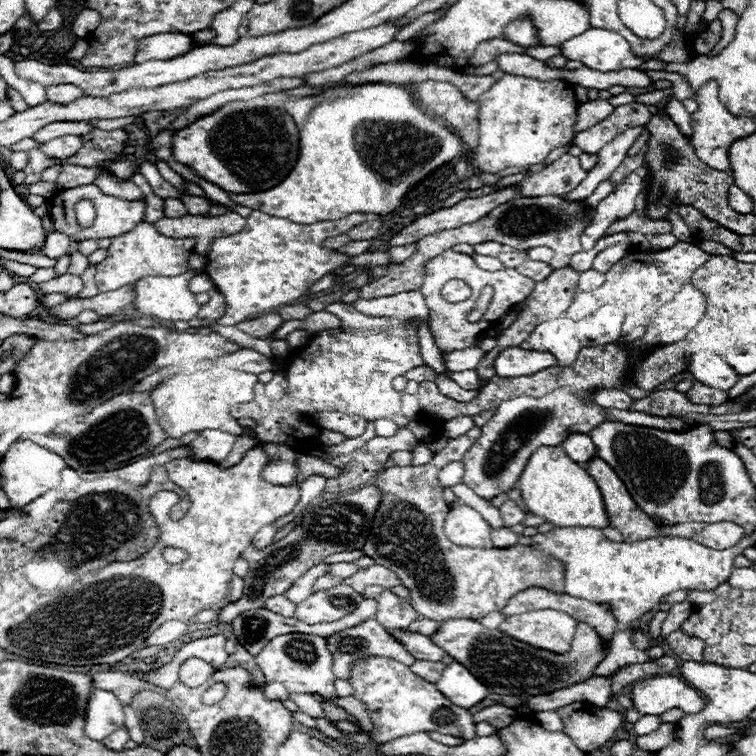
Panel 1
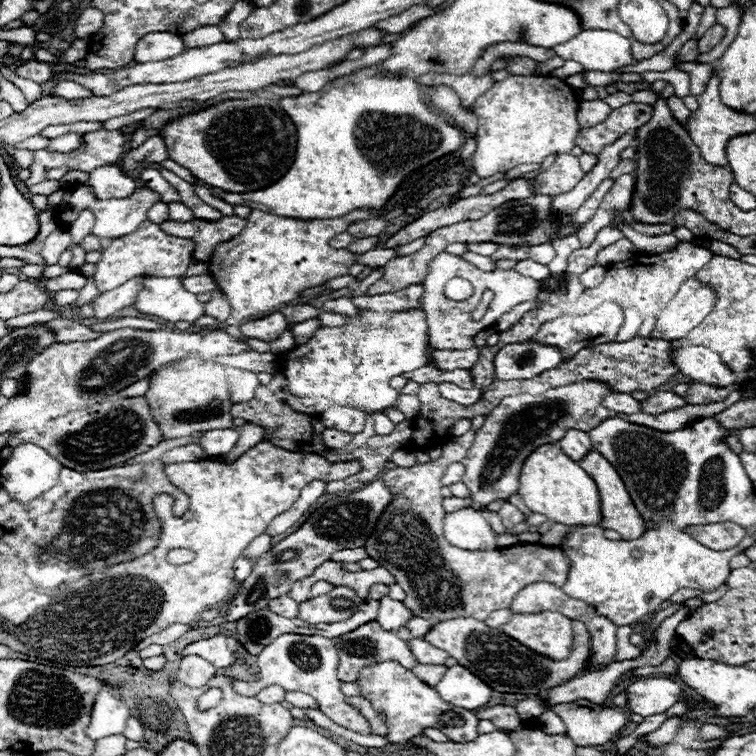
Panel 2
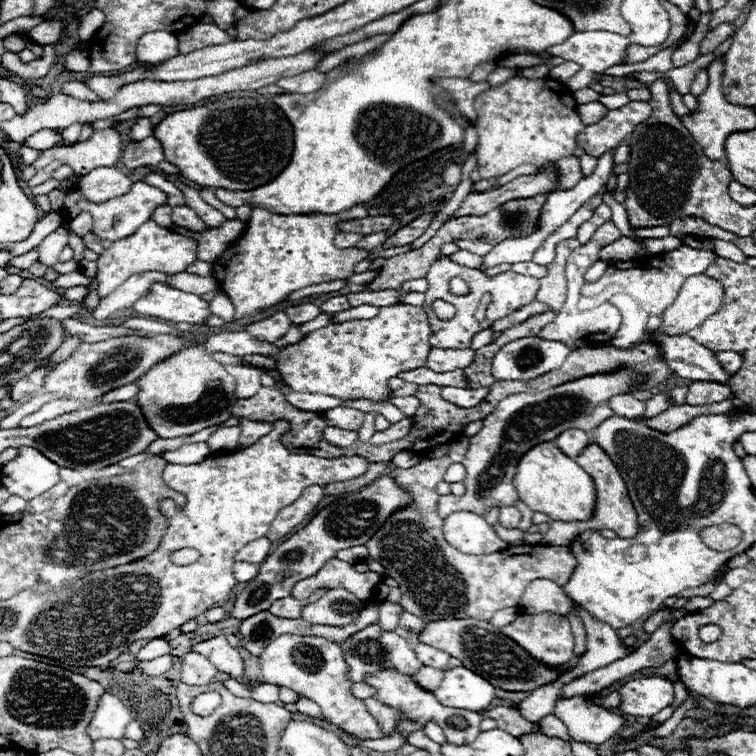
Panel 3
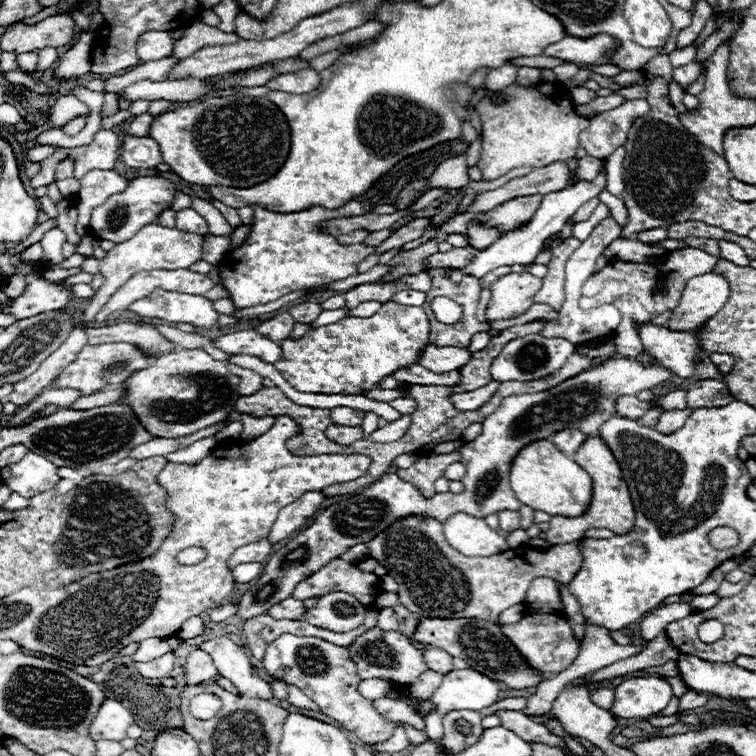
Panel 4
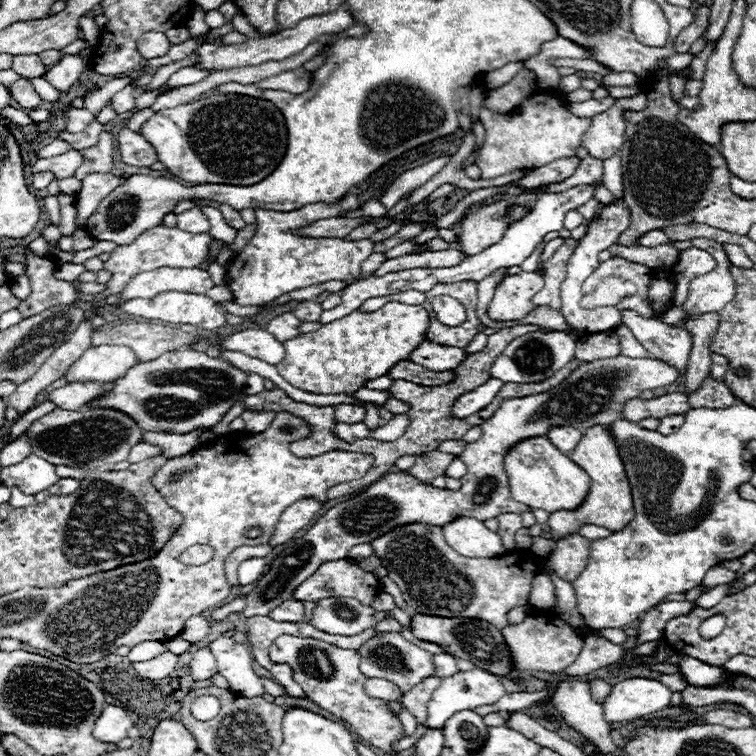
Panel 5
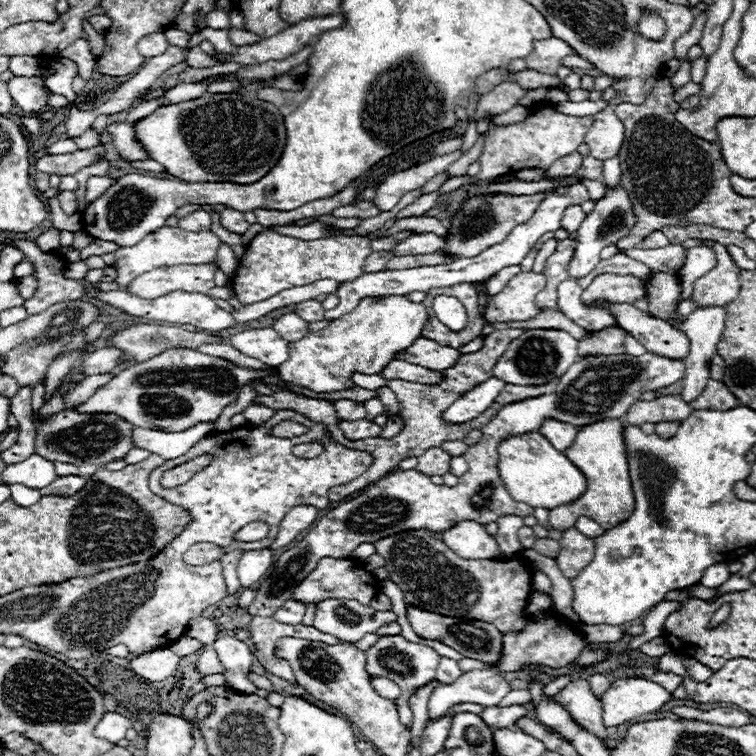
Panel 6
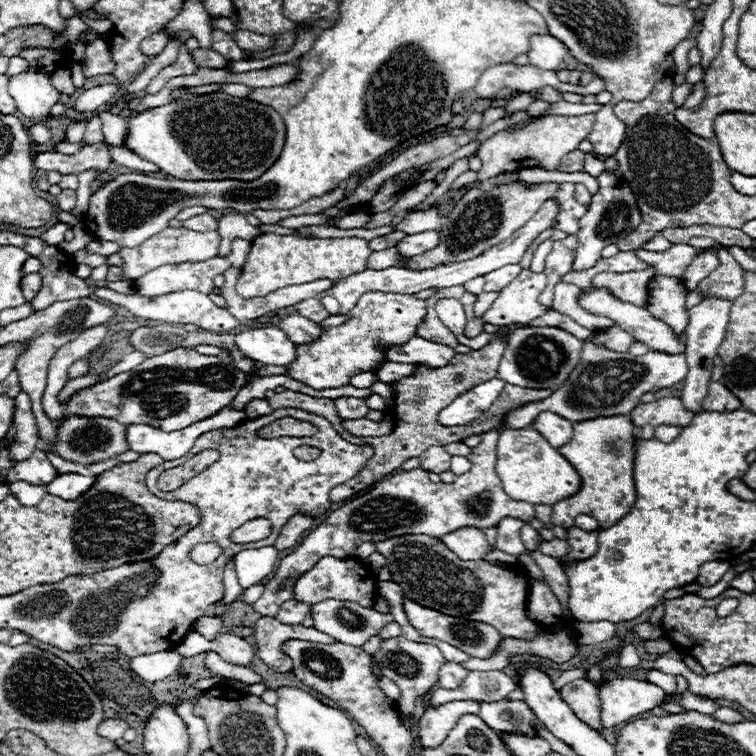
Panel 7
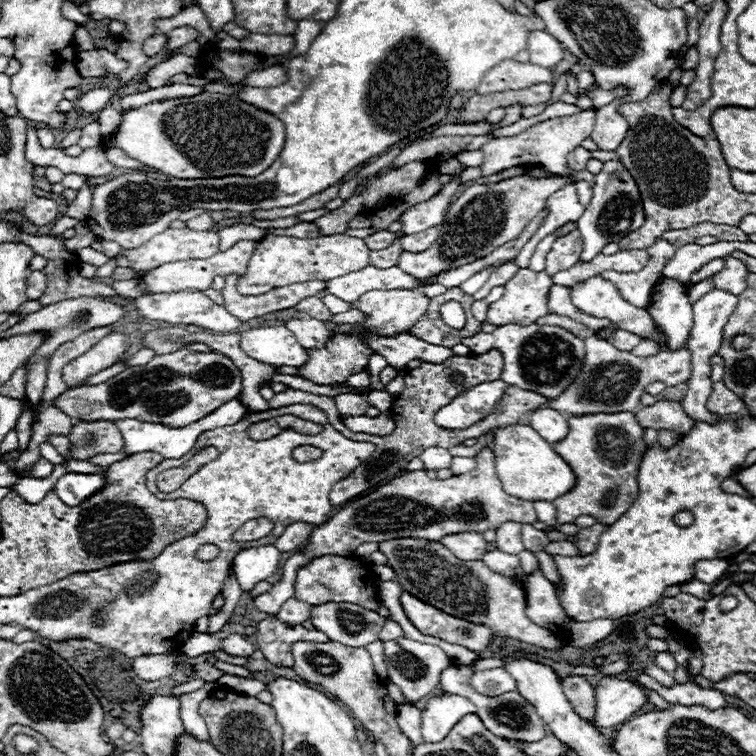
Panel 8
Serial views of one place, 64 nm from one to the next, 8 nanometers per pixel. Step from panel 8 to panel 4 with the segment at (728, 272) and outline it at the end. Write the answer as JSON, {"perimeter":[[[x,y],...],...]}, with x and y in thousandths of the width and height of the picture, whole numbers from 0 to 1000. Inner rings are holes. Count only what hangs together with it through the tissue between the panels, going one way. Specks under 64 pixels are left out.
{"perimeter":[[[910,315],[905,320],[913,323],[913,325],[918,325],[918,328],[929,328],[929,331],[939,333],[947,341],[955,341],[955,333],[952,333],[952,325],[950,325],[947,317],[921,317],[921,315]],[[947,360],[921,365],[910,370],[899,402],[892,407],[886,437],[918,437],[923,429],[934,426],[939,418],[952,413],[966,394],[963,370]]]}

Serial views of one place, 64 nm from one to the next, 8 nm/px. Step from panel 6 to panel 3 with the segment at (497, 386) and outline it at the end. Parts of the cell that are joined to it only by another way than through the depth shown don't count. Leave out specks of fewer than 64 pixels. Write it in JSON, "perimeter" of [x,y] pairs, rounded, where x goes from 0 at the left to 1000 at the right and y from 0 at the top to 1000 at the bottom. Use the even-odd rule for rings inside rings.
{"perimeter":[[[585,513],[587,529],[608,537],[608,540],[627,540],[646,524],[646,513],[632,513],[632,516],[614,516],[614,513]]]}

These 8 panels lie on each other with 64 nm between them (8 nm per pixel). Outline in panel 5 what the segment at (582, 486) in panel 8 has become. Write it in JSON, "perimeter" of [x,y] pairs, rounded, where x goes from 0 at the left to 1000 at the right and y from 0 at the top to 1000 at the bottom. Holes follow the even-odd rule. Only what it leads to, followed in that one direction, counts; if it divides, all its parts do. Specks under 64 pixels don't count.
{"perimeter":[[[804,563],[778,566],[770,574],[762,593],[757,595],[754,606],[762,614],[767,614],[767,619],[772,619],[772,624],[778,624],[778,630],[780,630],[780,651],[778,651],[778,656],[772,659],[772,664],[765,672],[741,675],[741,677],[728,680],[725,696],[728,696],[728,704],[733,706],[733,714],[741,714],[741,712],[751,709],[754,704],[765,704],[765,698],[770,693],[799,696],[799,698],[804,698],[810,704],[825,698],[839,685],[839,667],[836,667],[836,651],[833,651],[831,632],[828,632],[825,611],[823,611],[823,606],[817,601],[815,582],[812,582],[810,571],[804,569]]]}

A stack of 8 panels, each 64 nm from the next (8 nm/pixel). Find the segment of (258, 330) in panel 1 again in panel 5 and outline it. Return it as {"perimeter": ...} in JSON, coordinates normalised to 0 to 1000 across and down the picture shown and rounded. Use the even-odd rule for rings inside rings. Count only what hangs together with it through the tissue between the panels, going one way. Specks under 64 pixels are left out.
{"perimeter":[[[378,413],[378,415],[357,423],[352,429],[352,437],[360,439],[370,452],[378,452],[378,450],[386,450],[386,447],[397,444],[397,437],[394,437],[397,429],[399,426],[386,413]]]}

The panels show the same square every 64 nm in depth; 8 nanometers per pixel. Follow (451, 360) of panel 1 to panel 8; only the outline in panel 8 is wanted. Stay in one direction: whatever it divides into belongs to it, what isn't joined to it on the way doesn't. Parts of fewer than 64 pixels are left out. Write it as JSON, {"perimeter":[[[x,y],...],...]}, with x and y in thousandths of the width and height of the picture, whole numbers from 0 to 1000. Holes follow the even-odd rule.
{"perimeter":[[[532,439],[532,442],[524,442],[524,444],[503,444],[503,442],[484,442],[481,444],[484,455],[505,468],[513,481],[519,481],[519,487],[526,489],[526,499],[511,511],[511,516],[516,521],[525,524],[532,520],[534,515],[534,487],[542,476],[553,474],[553,476],[561,476],[561,479],[569,479],[569,481],[582,481],[587,476],[593,476],[598,471],[598,463],[595,460],[587,460],[587,458],[574,458],[574,455],[566,455],[540,439]]]}

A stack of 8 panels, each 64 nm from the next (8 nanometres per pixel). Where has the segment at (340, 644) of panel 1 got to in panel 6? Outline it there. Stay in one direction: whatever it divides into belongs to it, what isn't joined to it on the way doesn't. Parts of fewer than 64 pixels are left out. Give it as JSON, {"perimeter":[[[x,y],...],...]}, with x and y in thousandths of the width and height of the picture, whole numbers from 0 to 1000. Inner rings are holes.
{"perimeter":[[[503,841],[500,849],[495,852],[495,857],[484,860],[484,873],[487,873],[484,884],[487,884],[489,894],[511,894],[511,897],[521,899],[529,907],[529,913],[532,913],[532,934],[526,937],[529,955],[534,960],[542,960],[545,958],[545,939],[540,934],[540,923],[553,910],[577,899],[577,886],[579,886],[579,878],[582,878],[582,868],[577,865],[574,857],[540,849],[532,841]]]}

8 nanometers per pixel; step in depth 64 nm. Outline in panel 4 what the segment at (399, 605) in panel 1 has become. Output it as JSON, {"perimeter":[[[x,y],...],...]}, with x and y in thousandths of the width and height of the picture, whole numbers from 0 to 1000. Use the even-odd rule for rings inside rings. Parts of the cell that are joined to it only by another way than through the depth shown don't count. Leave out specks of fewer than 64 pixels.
{"perimeter":[[[508,804],[503,807],[503,815],[500,815],[500,825],[497,825],[503,833],[526,833],[526,820],[524,820],[524,812],[519,804]]]}

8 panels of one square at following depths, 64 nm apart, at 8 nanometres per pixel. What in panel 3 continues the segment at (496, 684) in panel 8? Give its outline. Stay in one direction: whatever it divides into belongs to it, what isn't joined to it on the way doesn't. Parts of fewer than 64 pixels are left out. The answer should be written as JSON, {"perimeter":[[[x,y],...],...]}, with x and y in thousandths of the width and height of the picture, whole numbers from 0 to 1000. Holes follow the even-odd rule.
{"perimeter":[[[608,881],[608,884],[595,884],[587,892],[574,918],[587,934],[622,937],[627,942],[635,942],[651,931],[656,910],[638,894]],[[566,955],[566,958],[561,960],[561,968],[563,968],[563,974],[566,974],[569,979],[574,979],[574,981],[579,981],[579,984],[587,984],[587,981],[590,981],[590,976],[587,976],[587,971],[582,968],[582,960],[579,960],[577,955]]]}

